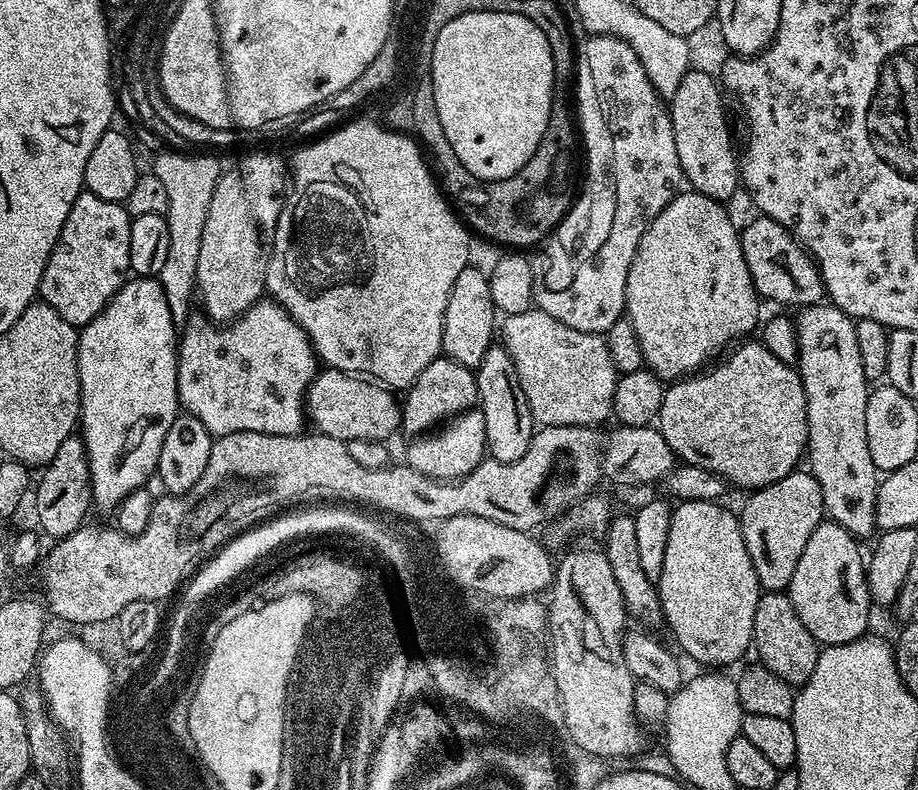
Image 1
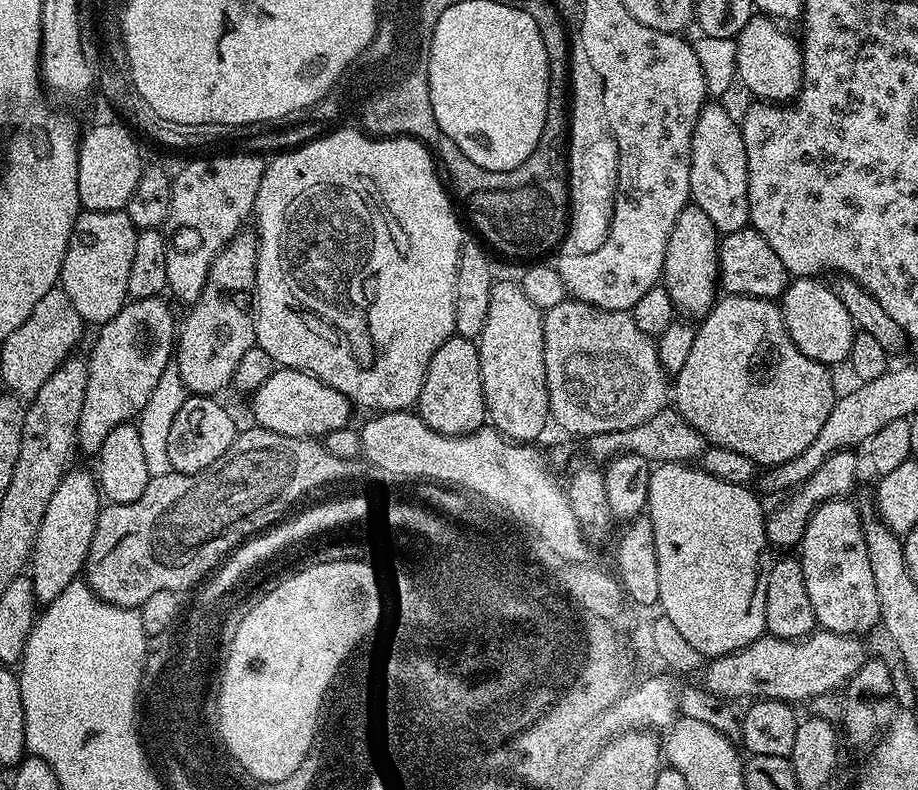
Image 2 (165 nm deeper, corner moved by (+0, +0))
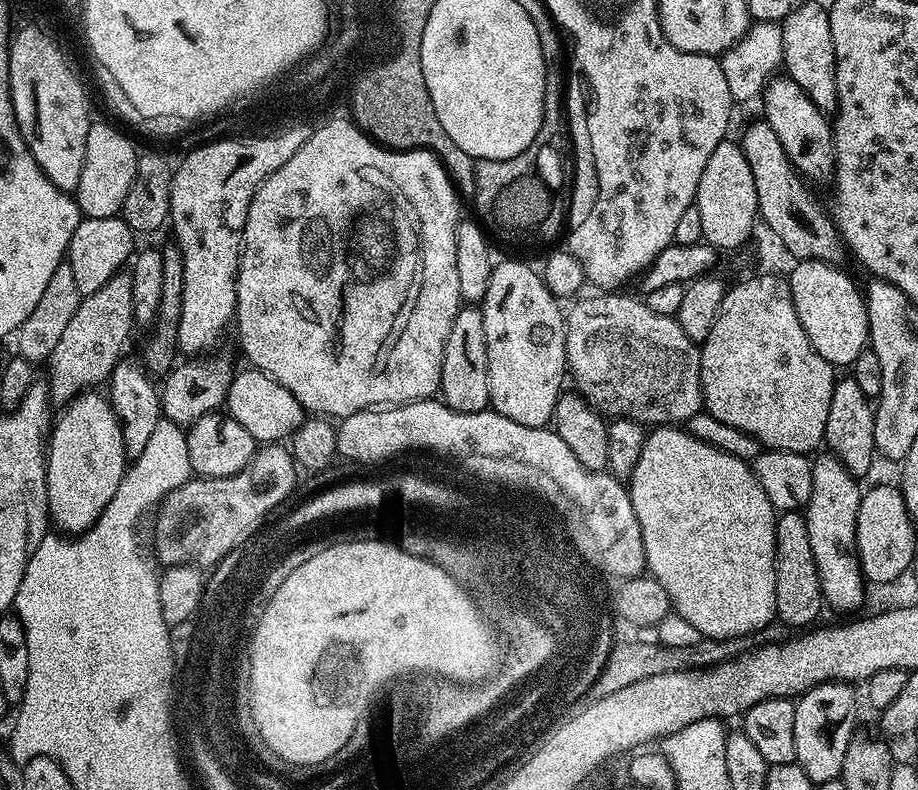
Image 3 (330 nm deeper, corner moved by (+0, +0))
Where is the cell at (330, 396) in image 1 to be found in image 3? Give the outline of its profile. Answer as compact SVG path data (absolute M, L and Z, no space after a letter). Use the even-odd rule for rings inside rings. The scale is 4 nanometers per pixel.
M245 367L245 372L237 371L232 378L232 385L228 391L226 412L243 426L249 434L261 445L280 442L291 437L292 433L304 423L306 410L294 398L286 386L282 386L272 376L267 376L259 368Z

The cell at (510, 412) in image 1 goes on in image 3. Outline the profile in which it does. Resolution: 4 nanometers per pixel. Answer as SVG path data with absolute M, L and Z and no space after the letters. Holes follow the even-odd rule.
M504 260L495 265L490 274L490 286L486 286L486 294L482 301L480 313L482 314L482 322L486 330L486 358L488 359L488 398L493 409L496 409L502 416L510 418L514 422L522 422L522 426L534 426L535 428L543 428L555 417L556 403L560 397L562 389L566 384L566 361L564 359L564 321L565 313L560 312L561 301L553 296L550 289L544 285L543 275L539 271L536 272L528 264L523 264L520 260Z

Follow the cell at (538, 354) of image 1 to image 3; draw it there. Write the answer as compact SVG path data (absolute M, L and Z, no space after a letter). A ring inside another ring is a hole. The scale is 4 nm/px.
M592 294L585 300L577 299L572 309L567 309L564 321L564 359L570 380L574 383L575 391L584 397L584 401L594 411L605 418L619 418L625 416L637 420L645 426L668 426L673 422L686 422L694 413L701 411L702 397L700 395L700 349L693 341L686 338L682 326L670 316L654 314L643 299L635 300L632 296L616 296L620 294Z

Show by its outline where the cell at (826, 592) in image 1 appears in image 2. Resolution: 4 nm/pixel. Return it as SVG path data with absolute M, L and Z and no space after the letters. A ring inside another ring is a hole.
M848 498L827 500L813 510L798 545L798 559L817 625L826 632L861 637L880 624L880 607L866 554L864 522L859 507L850 501Z

